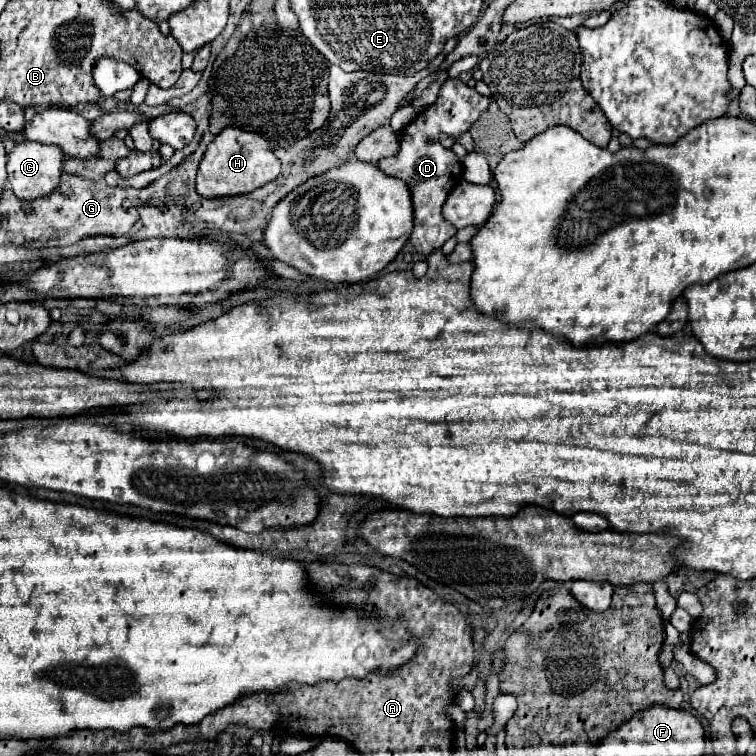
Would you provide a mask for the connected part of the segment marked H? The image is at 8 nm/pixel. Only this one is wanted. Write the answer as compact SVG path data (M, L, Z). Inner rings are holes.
M227 128L213 138L213 142L207 146L203 154L203 160L197 170L197 194L205 198L247 194L275 180L279 170L281 170L281 162L277 160L277 156L273 154L273 150L269 148L263 136L239 128Z

